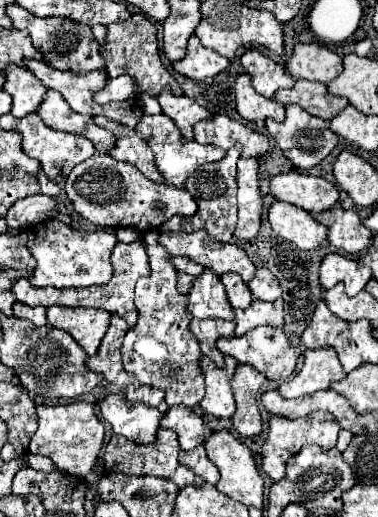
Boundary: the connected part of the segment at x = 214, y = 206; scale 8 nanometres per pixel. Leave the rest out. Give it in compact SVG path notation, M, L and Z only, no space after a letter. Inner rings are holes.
M235 144L233 148L227 150L225 158L219 162L203 164L197 168L189 180L185 180L185 190L195 198L197 202L197 212L193 216L173 216L169 218L159 230L161 232L175 232L175 230L185 230L185 232L195 232L195 230L207 230L207 234L217 240L217 242L229 242L233 238L233 230L237 224L237 182L235 182L235 164L241 156L241 144Z

